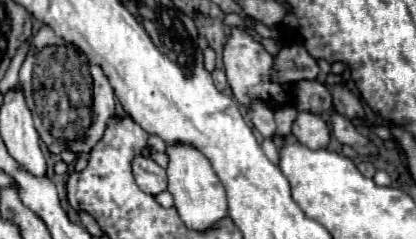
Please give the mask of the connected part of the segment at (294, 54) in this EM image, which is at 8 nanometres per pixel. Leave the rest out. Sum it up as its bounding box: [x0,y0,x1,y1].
[274,43,320,85]

